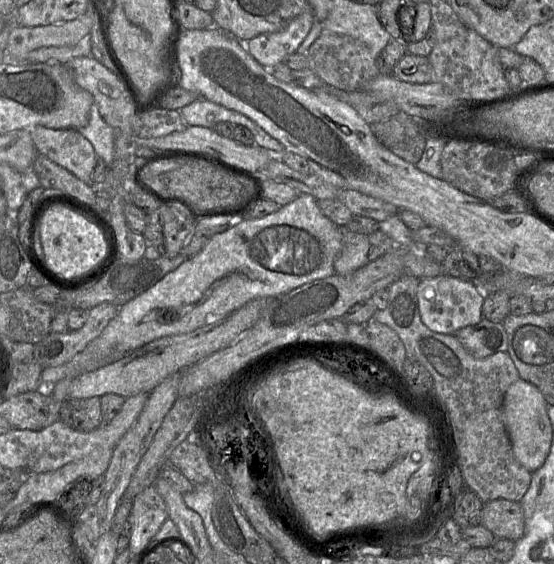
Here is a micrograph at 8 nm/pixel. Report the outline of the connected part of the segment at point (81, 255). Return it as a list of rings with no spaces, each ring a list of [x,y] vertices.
[[[59,204],[51,206],[42,216],[38,239],[46,265],[64,278],[84,277],[109,256],[109,243],[104,231],[83,215]]]

